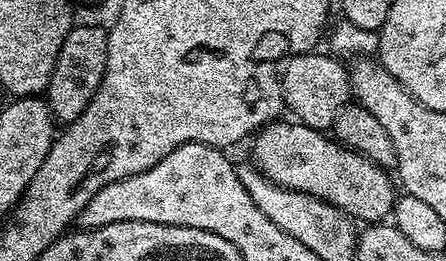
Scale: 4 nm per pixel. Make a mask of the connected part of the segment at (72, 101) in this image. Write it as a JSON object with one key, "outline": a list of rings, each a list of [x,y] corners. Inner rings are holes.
{"outline":[[[78,23],[67,34],[63,50],[59,50],[59,58],[55,62],[55,70],[51,74],[51,82],[47,89],[47,103],[58,125],[64,126],[79,118],[79,114],[87,110],[91,98],[95,98],[107,66],[108,41],[106,29],[96,28],[93,24]]]}

